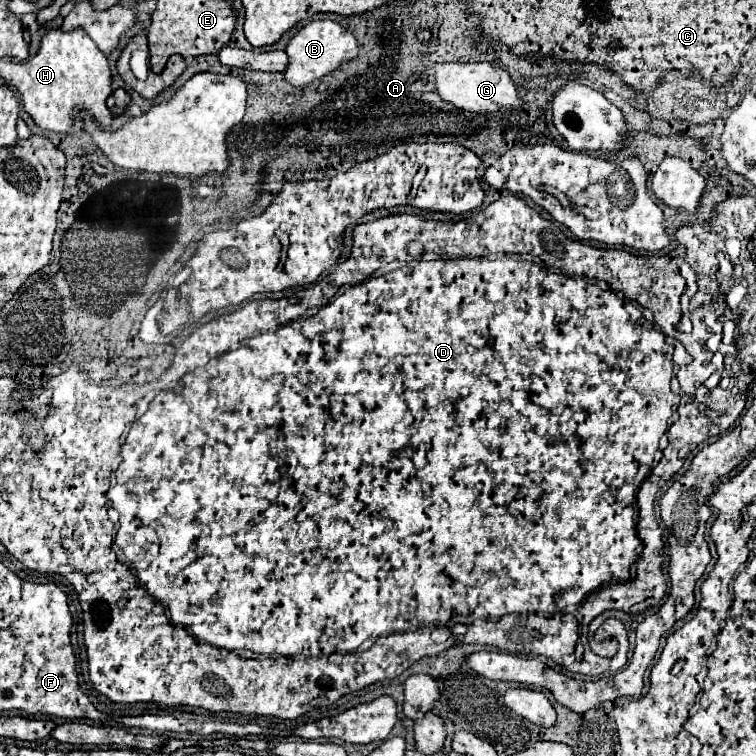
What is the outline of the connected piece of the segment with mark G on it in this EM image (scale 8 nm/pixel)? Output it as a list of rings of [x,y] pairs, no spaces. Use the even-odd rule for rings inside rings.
[[[441,62],[441,64],[433,66],[433,76],[435,76],[435,84],[437,84],[435,92],[443,100],[447,100],[453,106],[463,108],[467,112],[497,112],[499,108],[521,108],[517,88],[515,88],[511,76],[503,68],[493,66],[489,62]]]

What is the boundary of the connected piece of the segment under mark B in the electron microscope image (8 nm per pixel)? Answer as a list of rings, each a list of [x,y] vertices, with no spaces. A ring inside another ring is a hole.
[[[309,20],[309,22],[305,22],[295,32],[295,36],[289,38],[285,52],[289,56],[289,62],[287,62],[283,76],[293,86],[305,86],[313,80],[319,80],[325,74],[339,68],[341,62],[351,60],[359,54],[355,36],[349,30],[345,30],[339,22],[333,22],[333,20]]]

